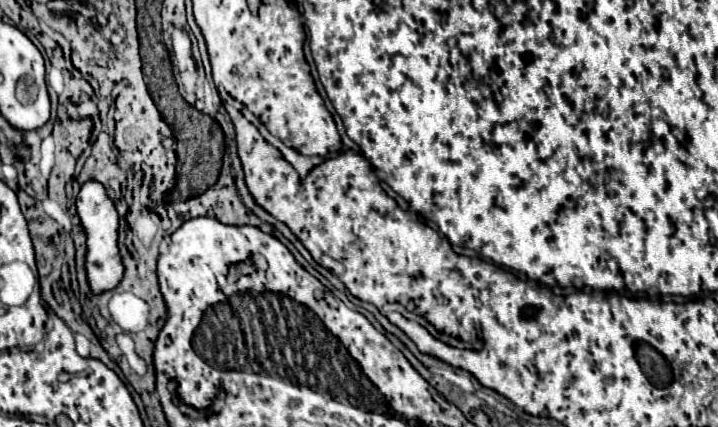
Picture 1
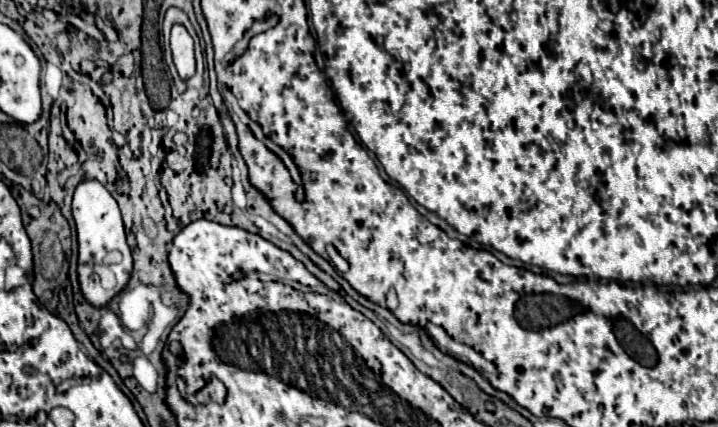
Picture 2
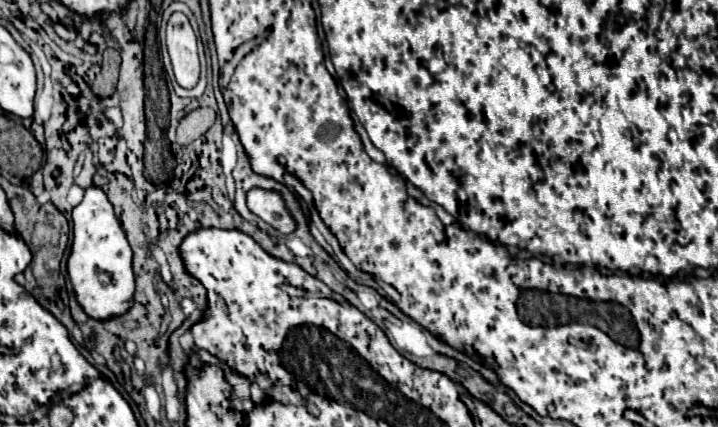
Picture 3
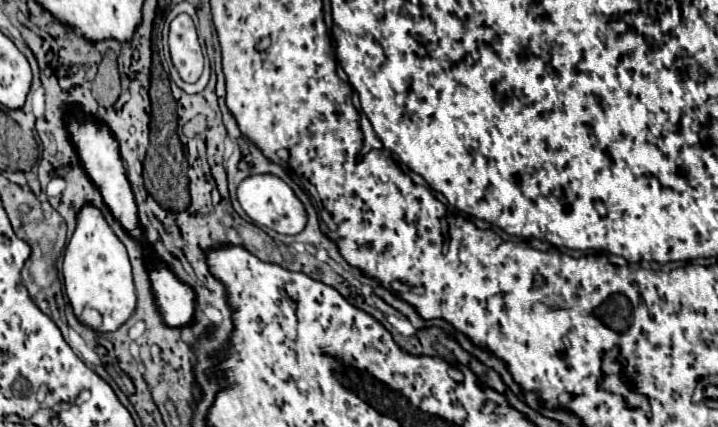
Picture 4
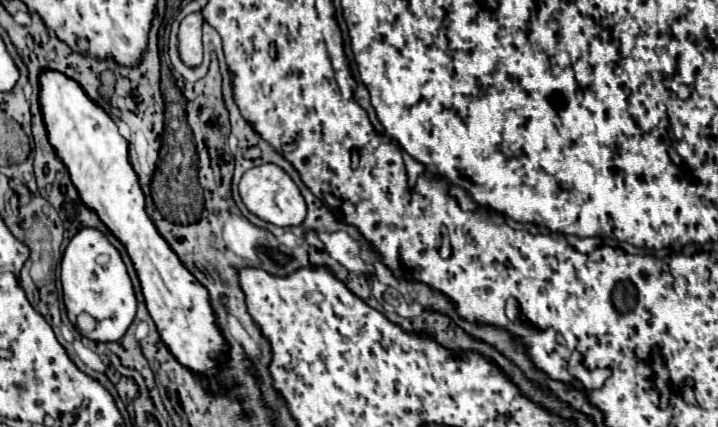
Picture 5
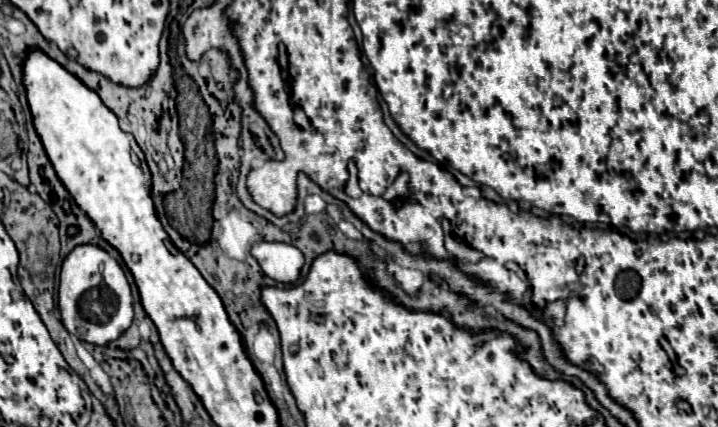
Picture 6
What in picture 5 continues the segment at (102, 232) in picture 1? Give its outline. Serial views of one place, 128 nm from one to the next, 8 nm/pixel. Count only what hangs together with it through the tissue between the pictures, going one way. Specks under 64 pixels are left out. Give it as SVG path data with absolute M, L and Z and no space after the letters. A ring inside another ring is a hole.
M82 228L66 246L62 256L62 290L72 324L80 312L88 312L98 320L92 340L114 342L122 338L136 316L136 296L124 260L98 228Z

